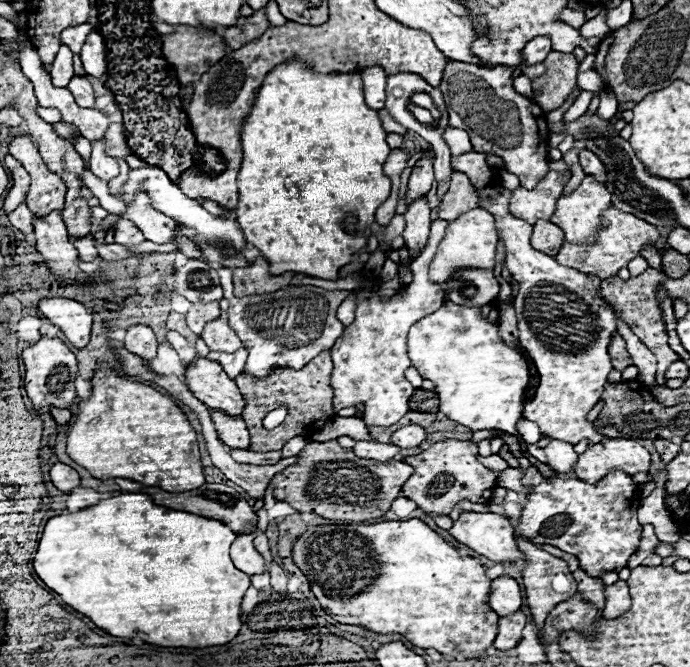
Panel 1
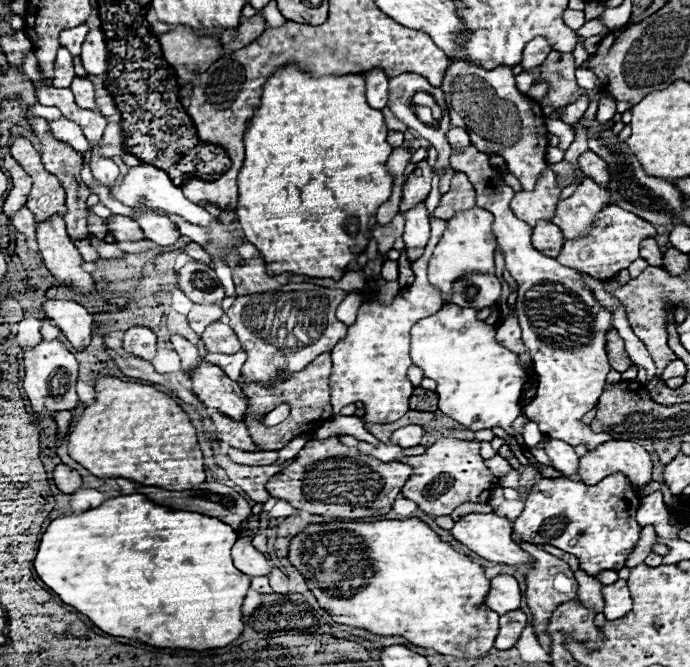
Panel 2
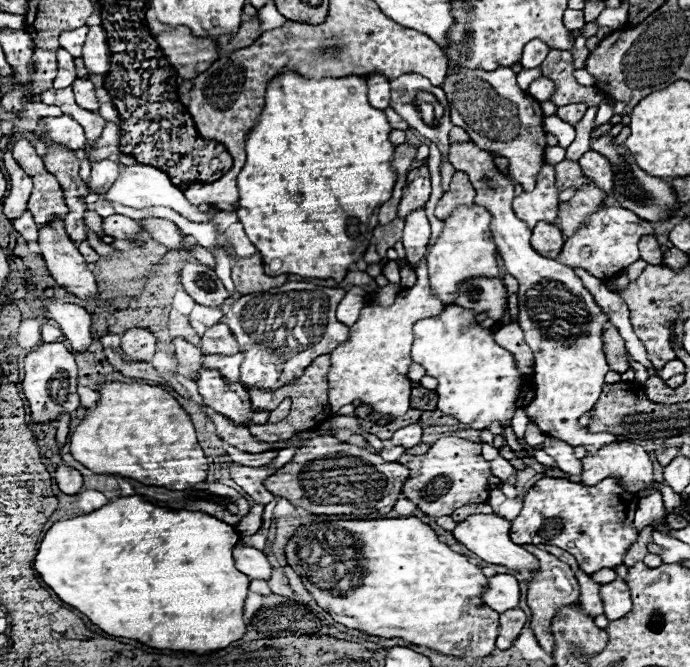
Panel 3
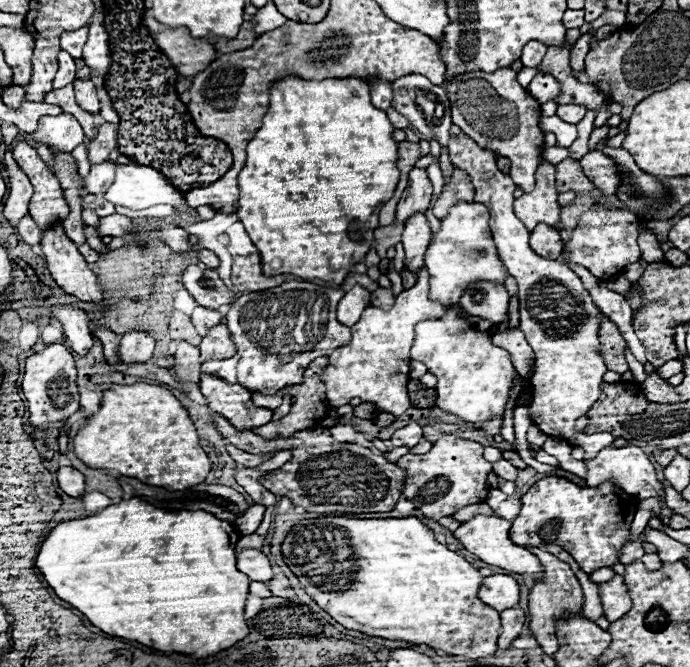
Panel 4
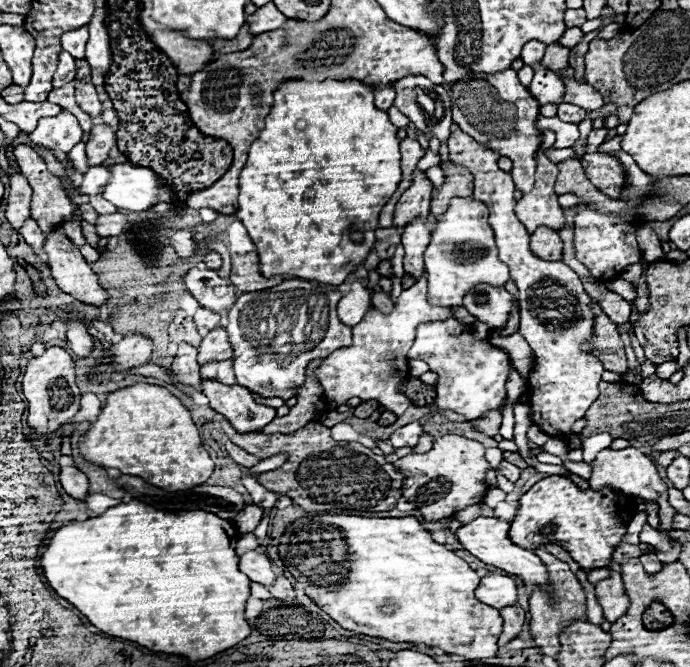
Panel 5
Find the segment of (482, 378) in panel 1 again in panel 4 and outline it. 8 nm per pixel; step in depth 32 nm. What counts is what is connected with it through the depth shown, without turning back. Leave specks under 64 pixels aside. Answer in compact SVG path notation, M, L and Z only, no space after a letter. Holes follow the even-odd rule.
M448 308L442 320L424 320L416 326L414 346L410 350L412 360L420 360L428 366L428 372L438 378L436 406L440 410L460 416L464 422L472 422L480 428L492 414L504 416L504 408L510 398L510 382L516 374L510 354L490 342L490 332L480 334L476 326L458 316L460 308Z

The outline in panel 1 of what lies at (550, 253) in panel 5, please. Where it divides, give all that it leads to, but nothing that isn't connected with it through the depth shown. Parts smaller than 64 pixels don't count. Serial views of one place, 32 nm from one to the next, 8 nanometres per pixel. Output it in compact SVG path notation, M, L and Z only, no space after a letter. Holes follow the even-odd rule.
M538 220L534 224L534 234L532 234L532 246L540 252L546 252L548 256L556 256L558 248L564 244L564 232L550 224L548 220Z

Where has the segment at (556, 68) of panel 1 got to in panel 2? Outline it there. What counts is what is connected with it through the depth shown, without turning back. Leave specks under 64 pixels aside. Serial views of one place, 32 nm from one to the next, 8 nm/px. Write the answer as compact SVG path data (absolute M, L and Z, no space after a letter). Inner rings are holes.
M552 50L548 58L542 62L542 74L540 80L550 82L550 92L546 98L540 100L540 104L550 104L554 108L568 106L576 102L582 94L584 88L576 84L574 78L576 66L574 66L574 56L568 52L556 52Z

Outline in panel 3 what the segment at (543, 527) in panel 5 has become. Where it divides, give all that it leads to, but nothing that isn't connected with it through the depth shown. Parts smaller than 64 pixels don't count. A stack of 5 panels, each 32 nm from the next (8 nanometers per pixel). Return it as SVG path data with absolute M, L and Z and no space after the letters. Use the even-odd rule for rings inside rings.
M542 478L524 496L524 508L522 508L520 516L512 522L510 536L516 544L560 546L562 550L570 552L578 560L580 570L584 570L586 574L594 574L600 568L614 568L614 566L622 564L626 548L632 542L636 542L636 538L638 538L638 532L634 530L636 504L638 504L636 494L626 492L616 478L606 478L596 486L576 484L566 478Z

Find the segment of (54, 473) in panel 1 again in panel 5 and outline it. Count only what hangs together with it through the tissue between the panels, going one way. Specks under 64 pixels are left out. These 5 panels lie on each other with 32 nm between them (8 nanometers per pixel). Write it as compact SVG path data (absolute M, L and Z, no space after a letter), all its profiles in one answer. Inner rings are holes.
M74 466L62 468L60 470L60 484L72 498L76 498L80 502L86 500L86 496L88 496L88 478L78 468L74 468Z

